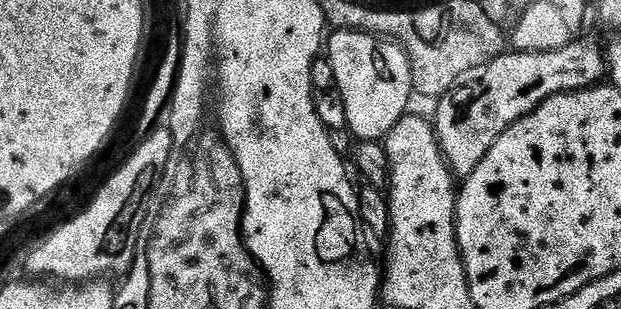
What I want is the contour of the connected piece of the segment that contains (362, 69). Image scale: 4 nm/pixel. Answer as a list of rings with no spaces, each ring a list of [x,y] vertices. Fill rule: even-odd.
[[[336,29],[327,36],[326,58],[334,69],[334,77],[338,81],[338,89],[342,93],[342,101],[346,105],[348,131],[360,141],[383,140],[409,110],[408,102],[414,99],[412,70],[404,48],[391,39],[385,39],[378,35],[367,35],[364,31]]]

